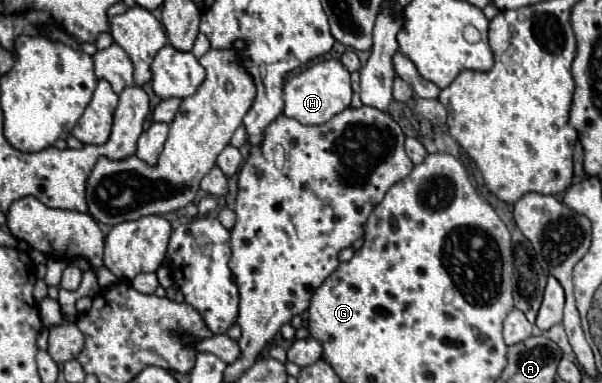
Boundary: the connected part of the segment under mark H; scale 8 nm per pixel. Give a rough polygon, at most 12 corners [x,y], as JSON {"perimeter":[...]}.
{"perimeter":[[318,61],[284,83],[284,115],[324,125],[350,107],[350,71]]}

